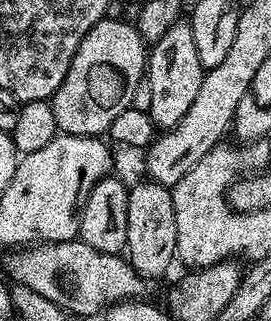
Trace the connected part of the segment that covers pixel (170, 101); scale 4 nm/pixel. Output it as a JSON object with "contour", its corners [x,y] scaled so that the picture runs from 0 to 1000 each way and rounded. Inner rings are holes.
{"contour":[[[672,62],[631,75],[631,87],[616,87],[613,109],[561,134],[542,168],[542,280],[546,268],[554,280],[542,340],[572,389],[587,399],[620,399],[661,386],[661,374],[675,374],[675,361],[690,361],[690,336],[705,336],[705,321],[720,315],[720,296],[734,287],[734,262],[749,262],[756,246],[756,224],[760,218],[734,199],[734,162],[720,150],[720,112],[705,112],[694,65]]]}

